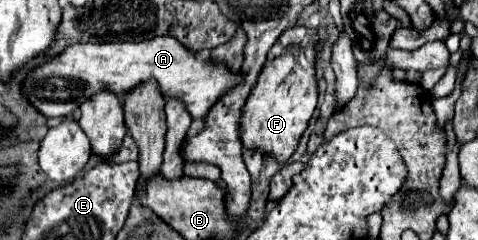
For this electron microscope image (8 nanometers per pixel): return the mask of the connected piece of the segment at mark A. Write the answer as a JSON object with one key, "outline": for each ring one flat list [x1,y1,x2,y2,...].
{"outline":[[167,34,167,36,155,36,151,40,143,40,143,42,105,42,105,44,87,42,87,44,69,46,61,56,57,56,51,62,45,62,37,70,33,70,27,76,23,90,25,90,27,100,47,118,67,118,67,116,71,116,71,112,75,108,79,108,85,100,89,100,97,92,109,90,117,96,125,96,133,88,149,82,149,80,155,80,165,98,181,100,193,120,203,120,209,114,209,110,213,108,213,104,223,94,227,94,231,88,235,88,243,78,245,78,243,72,231,72,225,62,219,62,213,58,207,58,207,60,197,58,195,52,191,52,189,48,185,50,185,46,175,36]]}

